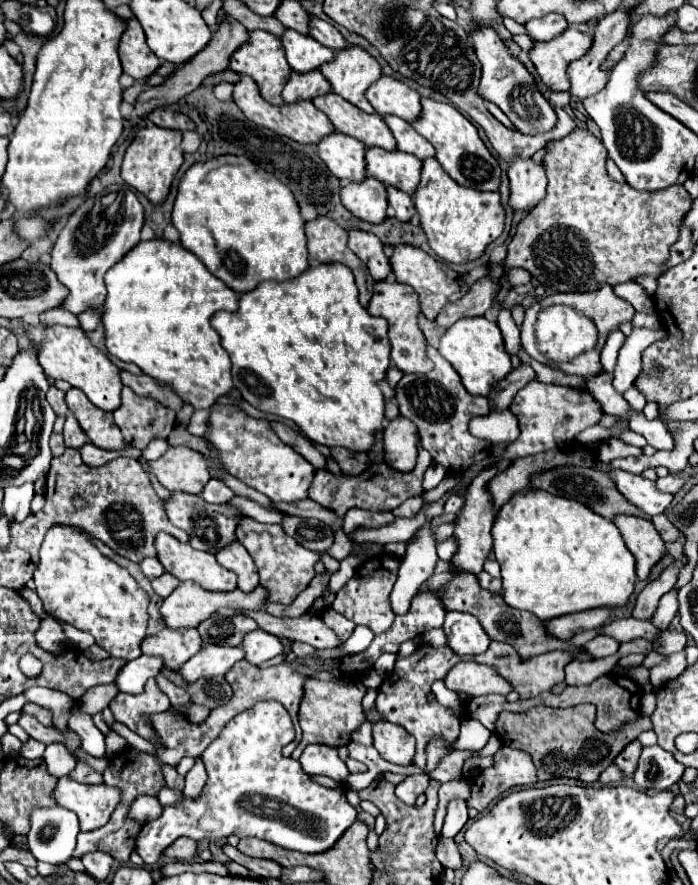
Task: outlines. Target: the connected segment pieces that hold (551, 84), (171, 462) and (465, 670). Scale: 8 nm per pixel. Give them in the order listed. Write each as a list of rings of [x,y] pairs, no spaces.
[[[566,28],[554,40],[534,42],[528,50],[528,58],[538,70],[538,76],[550,90],[568,90],[566,66],[578,56],[584,56],[592,44],[592,38],[576,28]]]
[[[186,446],[168,448],[162,458],[150,462],[150,468],[160,480],[160,484],[168,490],[200,494],[206,482],[210,480],[208,462],[204,454]]]
[[[458,662],[450,668],[444,678],[448,690],[462,692],[468,696],[482,696],[482,694],[502,694],[506,696],[512,692],[512,686],[496,674],[494,668],[478,662]]]

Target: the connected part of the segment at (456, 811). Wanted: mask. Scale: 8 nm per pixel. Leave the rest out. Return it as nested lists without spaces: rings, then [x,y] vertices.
[[[452,800],[448,804],[448,814],[444,820],[444,828],[442,828],[442,836],[446,838],[454,838],[462,826],[468,822],[468,808],[464,800]]]

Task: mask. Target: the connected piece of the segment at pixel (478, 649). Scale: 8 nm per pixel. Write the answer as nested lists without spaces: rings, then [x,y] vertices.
[[[446,612],[442,628],[448,636],[448,646],[456,654],[482,654],[490,644],[482,624],[476,620],[476,616],[466,612]]]

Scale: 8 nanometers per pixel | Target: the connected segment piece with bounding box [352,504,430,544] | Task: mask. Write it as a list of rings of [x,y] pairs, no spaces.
[[[424,504],[420,508],[420,512],[412,518],[396,518],[392,524],[384,526],[384,528],[378,528],[378,530],[358,530],[352,540],[356,542],[382,542],[382,544],[388,544],[388,542],[406,542],[412,538],[412,534],[416,530],[420,530],[424,524],[426,524],[426,510],[428,510],[430,504]]]

